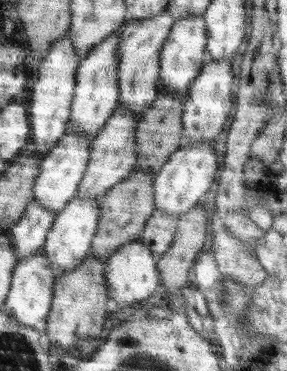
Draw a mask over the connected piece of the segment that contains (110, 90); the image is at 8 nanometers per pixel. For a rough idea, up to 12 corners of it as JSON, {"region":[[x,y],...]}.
{"region":[[120,30],[78,70],[68,129],[94,140],[119,105]]}

